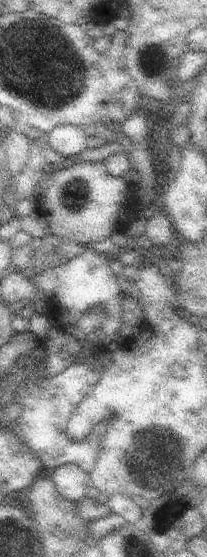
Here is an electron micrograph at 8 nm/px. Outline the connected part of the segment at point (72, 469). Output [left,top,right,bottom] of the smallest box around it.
[52,464,93,503]

